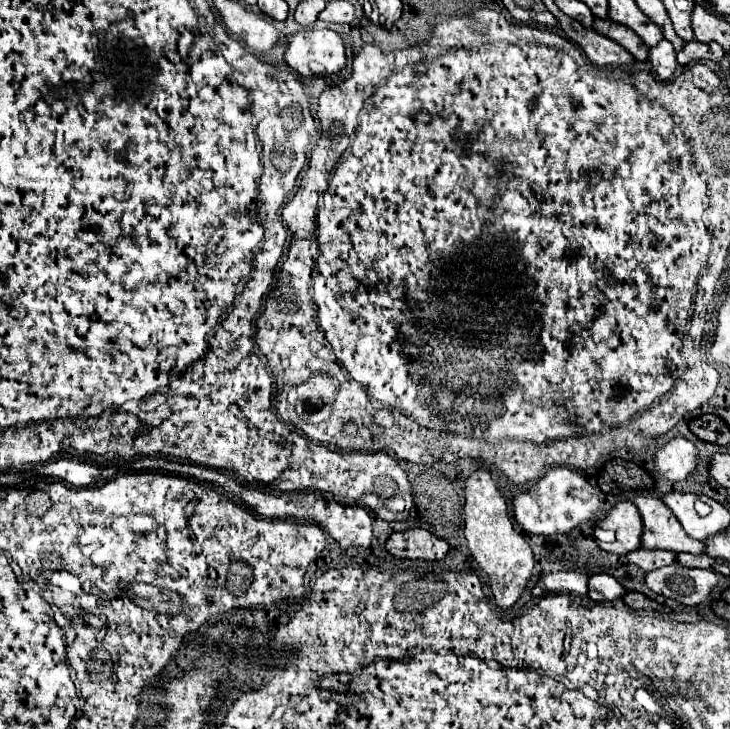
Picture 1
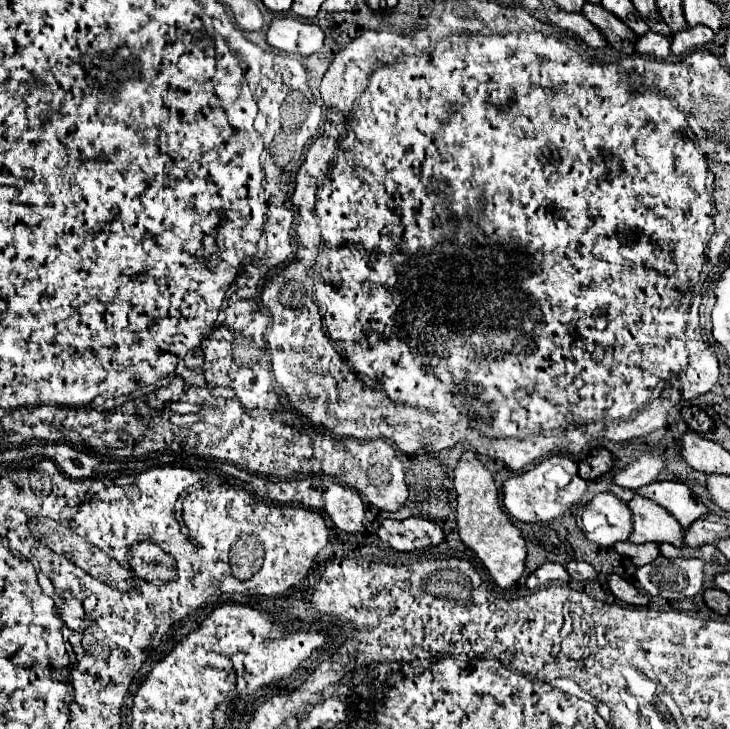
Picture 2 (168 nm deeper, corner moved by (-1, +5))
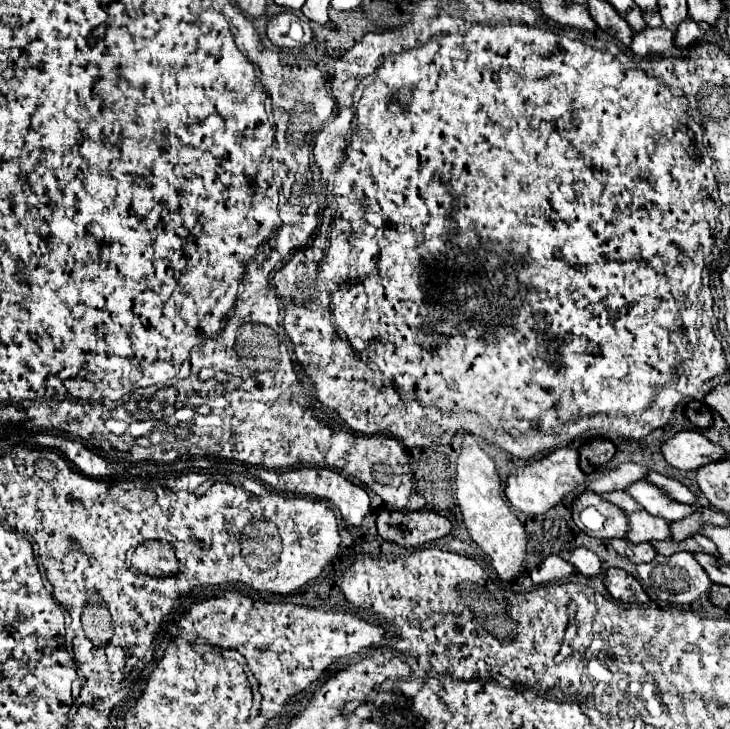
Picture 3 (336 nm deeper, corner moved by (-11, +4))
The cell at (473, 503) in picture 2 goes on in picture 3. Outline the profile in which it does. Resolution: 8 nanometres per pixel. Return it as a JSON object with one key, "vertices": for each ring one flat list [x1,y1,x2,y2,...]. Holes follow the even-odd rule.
{"vertices":[[466,435,462,453,456,461,456,499,464,517,464,523,478,543,478,547,492,559,492,565,502,581,512,581,520,575,526,559,528,535,518,517,510,511,506,499,502,499,502,483,496,473,494,461,480,449,474,435]]}

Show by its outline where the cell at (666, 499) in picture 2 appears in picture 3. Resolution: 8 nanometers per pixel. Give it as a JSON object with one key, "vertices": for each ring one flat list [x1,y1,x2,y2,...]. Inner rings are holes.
{"vertices":[[638,481,636,485,632,485,632,489,628,489,628,493,652,515,664,517,668,521,682,521,688,515,692,515,696,511,696,505,690,503,678,503,674,499,670,499,666,495,664,489,658,489,656,485,648,483,648,481]]}

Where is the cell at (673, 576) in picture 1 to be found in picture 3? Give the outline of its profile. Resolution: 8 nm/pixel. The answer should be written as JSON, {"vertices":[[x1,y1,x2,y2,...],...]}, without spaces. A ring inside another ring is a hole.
{"vertices":[[674,553,670,557,656,555,654,561,638,565,636,571,638,571,642,587,650,595,656,595,658,599,668,601,668,603,692,603,694,599,698,599,702,593,706,593,712,587,708,573,704,573,704,569,694,559,692,553]]}

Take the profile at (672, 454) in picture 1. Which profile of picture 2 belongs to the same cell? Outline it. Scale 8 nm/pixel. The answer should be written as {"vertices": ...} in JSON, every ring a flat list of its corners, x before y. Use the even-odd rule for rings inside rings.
{"vertices":[[644,454,638,460,630,462,626,468,614,474,614,484,630,490,638,490,656,480,660,470,664,468,664,458,660,454]]}

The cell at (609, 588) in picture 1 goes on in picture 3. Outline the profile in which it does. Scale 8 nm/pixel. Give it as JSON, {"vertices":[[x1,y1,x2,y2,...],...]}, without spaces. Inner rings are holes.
{"vertices":[[574,549,574,551,570,551,568,561,586,577,596,577,600,573,600,559,590,549]]}

